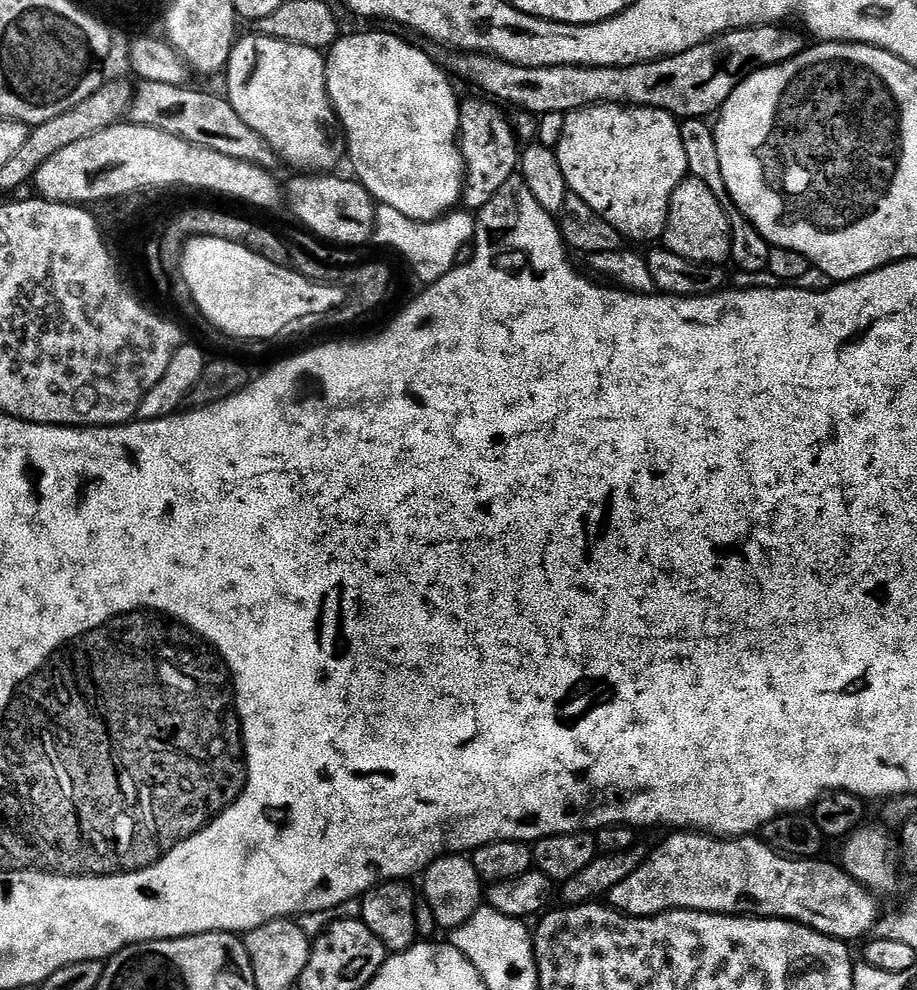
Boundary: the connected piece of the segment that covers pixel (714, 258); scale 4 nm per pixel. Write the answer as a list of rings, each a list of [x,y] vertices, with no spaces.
[[[686,178],[674,190],[668,207],[668,221],[662,237],[663,247],[670,249],[678,258],[686,258],[695,264],[724,266],[732,255],[732,231],[730,222],[714,198],[714,190],[706,182]]]

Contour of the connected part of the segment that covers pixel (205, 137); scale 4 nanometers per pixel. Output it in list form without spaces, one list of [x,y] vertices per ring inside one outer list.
[[[139,81],[140,89],[136,92],[136,101],[132,104],[131,119],[137,124],[145,124],[175,136],[189,140],[191,144],[206,146],[210,150],[218,150],[218,154],[226,154],[230,158],[245,160],[260,168],[275,169],[278,157],[270,145],[257,132],[250,130],[242,118],[223,95],[211,96],[208,92],[195,92],[187,86],[170,86],[166,82]]]

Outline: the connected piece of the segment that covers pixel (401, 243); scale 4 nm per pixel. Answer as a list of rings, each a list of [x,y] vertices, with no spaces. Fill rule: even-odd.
[[[377,207],[375,243],[380,243],[384,248],[393,248],[398,255],[405,256],[408,260],[417,260],[420,263],[416,268],[417,278],[425,280],[423,283],[431,286],[457,265],[464,243],[471,243],[475,239],[476,220],[468,217],[467,211],[460,211],[456,210],[438,220],[425,222],[406,218],[406,214],[393,208]]]

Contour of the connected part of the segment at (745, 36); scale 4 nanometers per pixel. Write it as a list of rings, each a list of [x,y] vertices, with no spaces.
[[[762,24],[729,30],[677,56],[650,60],[646,64],[632,64],[629,68],[531,68],[511,64],[486,52],[463,50],[449,51],[449,56],[442,60],[442,64],[453,77],[461,76],[466,83],[481,88],[485,97],[504,106],[513,104],[516,108],[525,108],[535,114],[567,114],[577,112],[580,108],[590,108],[593,104],[627,104],[661,108],[671,116],[695,120],[711,117],[711,112],[712,115],[719,113],[730,94],[734,94],[736,87],[750,74],[792,60],[804,52],[806,41],[798,33],[780,27],[784,26]]]

